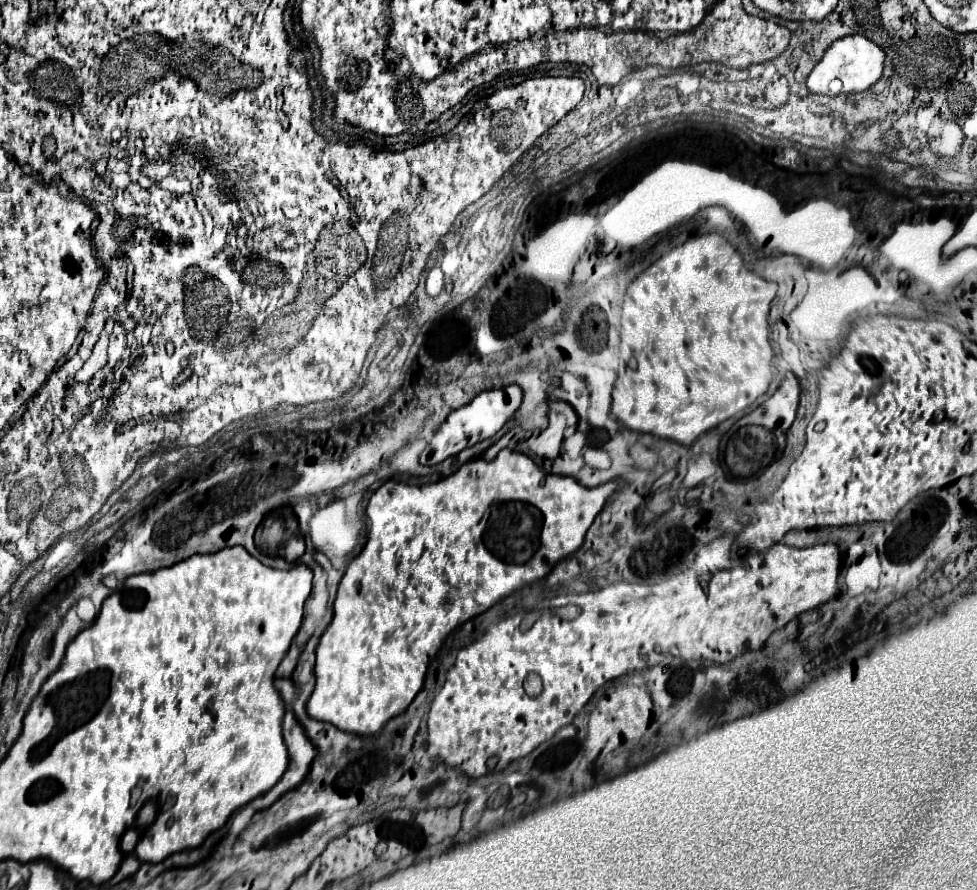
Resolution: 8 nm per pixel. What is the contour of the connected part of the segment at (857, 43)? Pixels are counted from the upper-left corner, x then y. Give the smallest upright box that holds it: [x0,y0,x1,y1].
[808,35,884,95]

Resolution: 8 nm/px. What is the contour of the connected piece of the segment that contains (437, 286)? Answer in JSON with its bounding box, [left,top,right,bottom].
[426,267,444,297]

